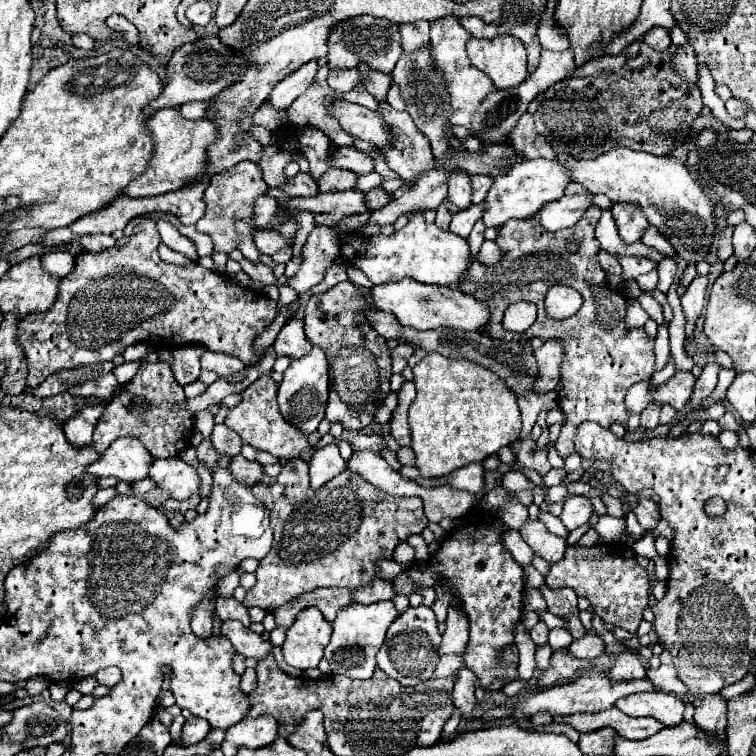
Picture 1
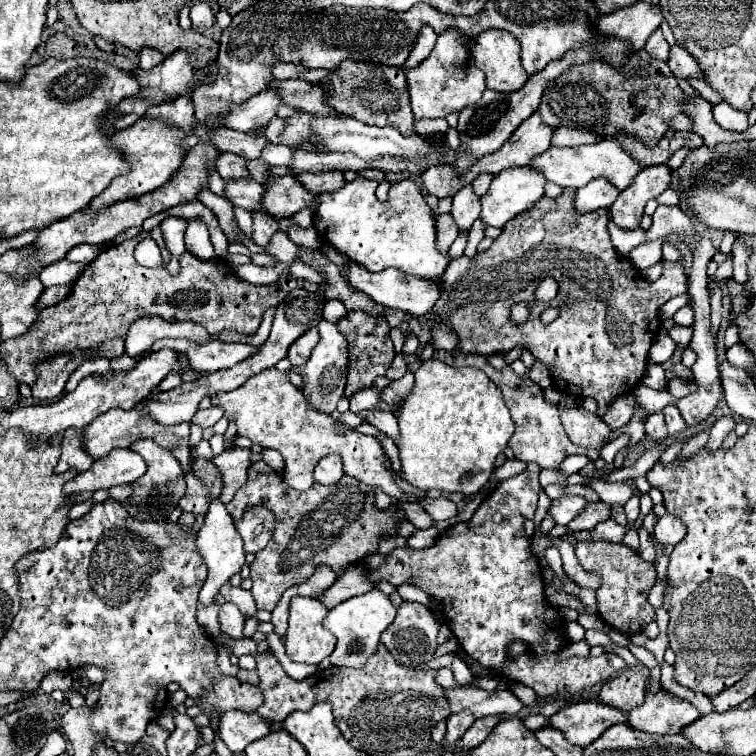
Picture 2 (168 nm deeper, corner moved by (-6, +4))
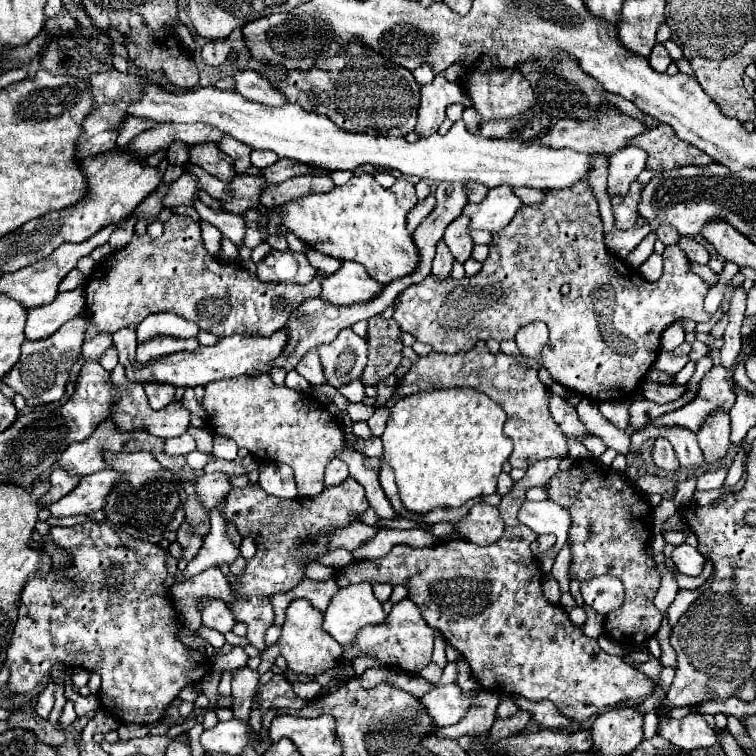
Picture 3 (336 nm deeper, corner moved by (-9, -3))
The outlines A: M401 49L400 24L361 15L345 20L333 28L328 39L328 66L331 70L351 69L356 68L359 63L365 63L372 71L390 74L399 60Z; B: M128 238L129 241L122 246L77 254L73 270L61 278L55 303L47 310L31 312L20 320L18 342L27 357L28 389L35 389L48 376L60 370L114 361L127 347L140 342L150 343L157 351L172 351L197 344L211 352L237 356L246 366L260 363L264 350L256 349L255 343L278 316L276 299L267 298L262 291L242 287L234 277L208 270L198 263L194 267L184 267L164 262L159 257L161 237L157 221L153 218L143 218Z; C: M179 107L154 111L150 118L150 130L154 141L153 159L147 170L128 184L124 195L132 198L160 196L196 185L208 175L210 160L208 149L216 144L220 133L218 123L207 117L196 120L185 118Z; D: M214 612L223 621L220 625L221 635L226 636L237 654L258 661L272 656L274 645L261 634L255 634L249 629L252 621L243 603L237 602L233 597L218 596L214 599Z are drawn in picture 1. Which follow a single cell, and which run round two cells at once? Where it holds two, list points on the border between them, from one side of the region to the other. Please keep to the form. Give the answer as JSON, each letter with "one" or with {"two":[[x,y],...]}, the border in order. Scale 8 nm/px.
{"A":"one","B":"one","C":"one","D":{"two":[[223,622],[226,619],[238,619],[247,627]]}}

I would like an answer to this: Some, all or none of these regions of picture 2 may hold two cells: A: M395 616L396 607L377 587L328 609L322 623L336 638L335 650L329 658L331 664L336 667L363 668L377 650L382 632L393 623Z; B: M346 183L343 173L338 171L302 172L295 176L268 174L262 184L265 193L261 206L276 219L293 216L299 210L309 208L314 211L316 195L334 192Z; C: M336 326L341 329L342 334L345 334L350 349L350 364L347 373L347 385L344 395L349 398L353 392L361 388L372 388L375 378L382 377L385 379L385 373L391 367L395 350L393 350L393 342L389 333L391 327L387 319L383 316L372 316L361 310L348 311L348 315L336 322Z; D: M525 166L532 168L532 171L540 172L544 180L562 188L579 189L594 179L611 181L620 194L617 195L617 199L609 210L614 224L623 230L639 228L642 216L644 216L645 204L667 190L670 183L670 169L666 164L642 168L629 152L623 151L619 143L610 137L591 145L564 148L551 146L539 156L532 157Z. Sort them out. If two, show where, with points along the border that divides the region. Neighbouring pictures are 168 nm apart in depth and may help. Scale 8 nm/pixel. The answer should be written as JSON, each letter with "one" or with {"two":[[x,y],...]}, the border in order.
{"A":"one","B":{"two":[[294,176],[304,187],[315,195]]},"C":"one","D":{"two":[[643,168],[630,184],[620,191]]}}

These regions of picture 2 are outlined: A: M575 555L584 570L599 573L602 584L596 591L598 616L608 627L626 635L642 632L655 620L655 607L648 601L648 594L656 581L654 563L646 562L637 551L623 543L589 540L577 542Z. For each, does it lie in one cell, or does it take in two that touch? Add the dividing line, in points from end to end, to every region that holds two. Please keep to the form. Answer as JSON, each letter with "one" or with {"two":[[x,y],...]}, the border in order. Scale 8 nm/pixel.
{"A":"one"}

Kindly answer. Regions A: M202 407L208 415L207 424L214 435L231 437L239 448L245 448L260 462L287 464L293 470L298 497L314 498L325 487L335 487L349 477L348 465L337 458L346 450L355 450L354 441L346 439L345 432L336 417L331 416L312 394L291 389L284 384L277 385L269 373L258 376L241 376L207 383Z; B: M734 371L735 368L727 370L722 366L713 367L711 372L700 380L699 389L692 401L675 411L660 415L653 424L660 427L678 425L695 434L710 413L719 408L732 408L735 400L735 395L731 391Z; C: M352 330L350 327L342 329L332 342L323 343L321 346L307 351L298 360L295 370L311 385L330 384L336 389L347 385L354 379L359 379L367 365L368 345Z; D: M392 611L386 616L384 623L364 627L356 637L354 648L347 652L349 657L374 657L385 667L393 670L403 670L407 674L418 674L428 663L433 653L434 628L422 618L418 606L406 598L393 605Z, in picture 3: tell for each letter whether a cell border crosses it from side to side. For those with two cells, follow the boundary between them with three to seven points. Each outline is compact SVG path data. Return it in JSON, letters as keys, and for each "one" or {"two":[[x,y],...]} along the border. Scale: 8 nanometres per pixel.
{"A":{"two":[[336,458],[334,457],[324,468],[322,483],[325,486]]},"B":"one","C":{"two":[[317,348],[323,375],[327,383]]},"D":"one"}

